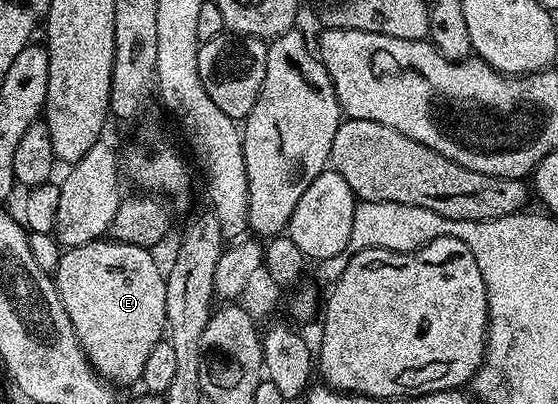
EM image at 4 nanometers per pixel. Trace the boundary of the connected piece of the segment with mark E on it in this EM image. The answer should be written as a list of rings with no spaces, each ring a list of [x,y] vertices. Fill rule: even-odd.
[[[112,238],[92,240],[89,244],[62,251],[55,273],[57,293],[71,318],[71,326],[85,351],[89,365],[102,380],[114,385],[136,385],[143,374],[143,366],[151,350],[166,335],[165,311],[167,310],[166,273],[157,265],[154,253],[147,248],[120,244]]]

